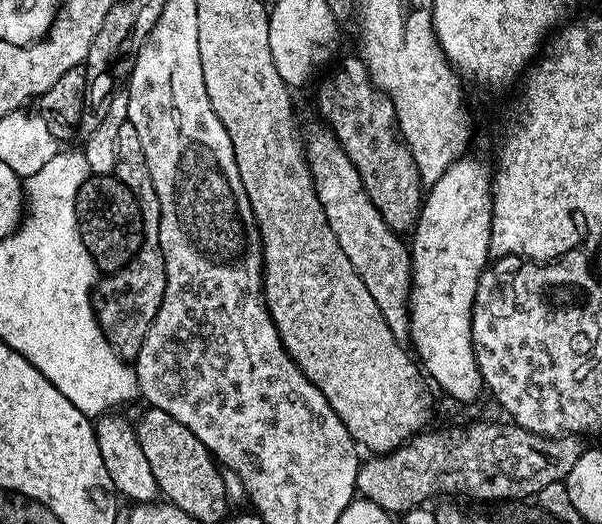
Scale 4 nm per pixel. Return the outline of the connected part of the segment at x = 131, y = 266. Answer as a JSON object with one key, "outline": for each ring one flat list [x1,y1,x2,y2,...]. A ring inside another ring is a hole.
{"outline":[[128,123,120,127,120,135,116,139,116,167,113,176,117,177,120,183,124,183,128,191,132,191,140,207,142,246,127,265,120,267,115,273,105,274,95,284,92,300,94,313,98,316,98,325,110,346,121,357,134,359,144,343,152,319,156,319,156,311,160,311,166,286,166,268,160,247,160,199,156,199,156,187,152,187,152,175,148,172,148,159,144,159,144,146,140,143,140,135,136,135,136,127]]}

